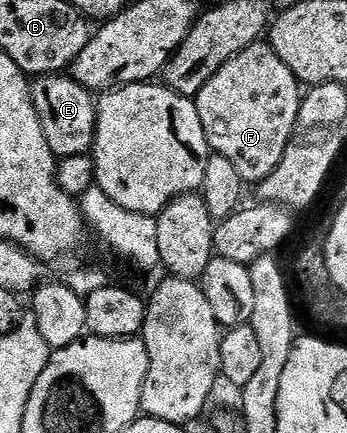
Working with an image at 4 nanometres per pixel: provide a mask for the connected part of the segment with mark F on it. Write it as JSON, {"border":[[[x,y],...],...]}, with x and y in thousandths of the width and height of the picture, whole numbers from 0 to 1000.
{"border":[[[778,97],[732,99],[718,104],[718,113],[695,113],[683,132],[660,132],[660,141],[648,141],[648,150],[637,150],[637,159],[625,159],[602,187],[591,187],[556,226],[611,351],[651,363],[683,388],[683,400],[695,400],[703,425],[744,427],[764,409],[775,409],[775,400],[787,400],[787,390],[798,390],[821,344],[844,328],[847,312],[839,309],[856,303],[867,194],[833,150],[798,132]]]}

